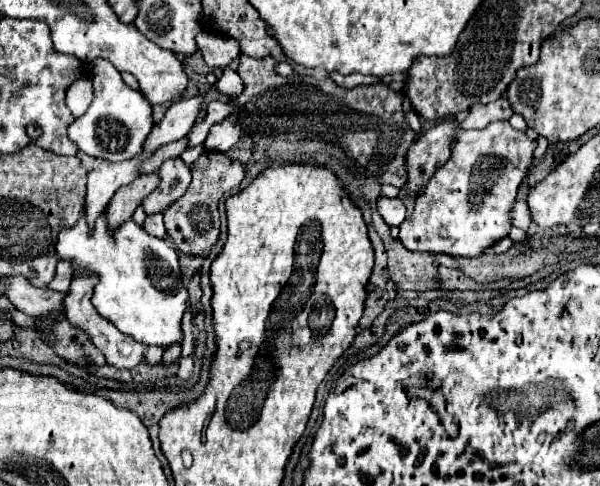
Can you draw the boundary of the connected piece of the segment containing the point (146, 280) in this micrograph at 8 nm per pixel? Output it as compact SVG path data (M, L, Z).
M82 216L76 226L60 230L56 252L60 260L70 260L74 270L90 268L100 274L92 304L98 314L108 318L122 334L128 334L146 346L160 346L162 350L168 350L174 344L182 346L182 316L188 310L190 294L182 288L178 254L166 240L150 236L136 226L134 220L128 220L116 234L110 234L106 216L98 218L96 228L90 232Z

